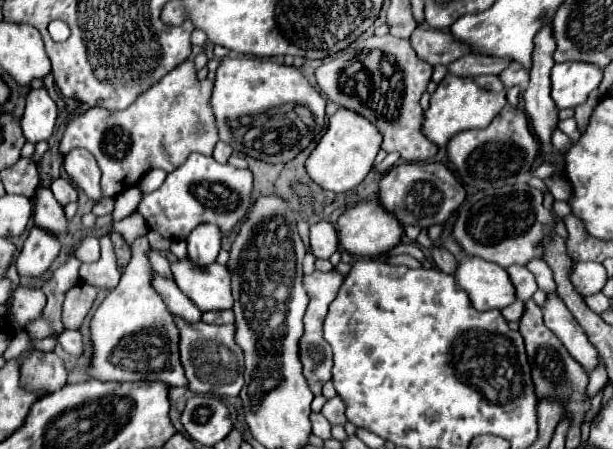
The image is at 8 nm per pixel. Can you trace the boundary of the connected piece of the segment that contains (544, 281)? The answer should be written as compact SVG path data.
M543 259L529 261L529 263L527 263L527 269L535 275L537 285L539 285L539 289L541 289L541 291L545 291L545 293L555 291L555 281L553 281L551 269L545 265L545 261L543 261Z

